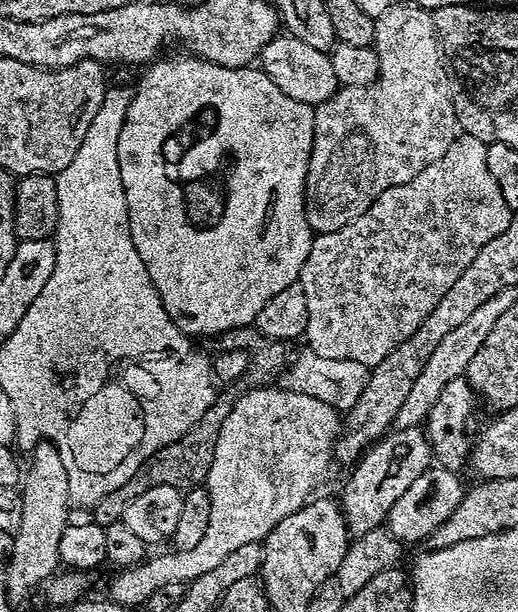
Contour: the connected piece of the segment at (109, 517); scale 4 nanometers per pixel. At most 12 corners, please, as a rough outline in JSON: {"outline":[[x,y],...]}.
{"outline":[[218,398],[91,508],[107,528],[147,489],[204,484],[231,403]]}

